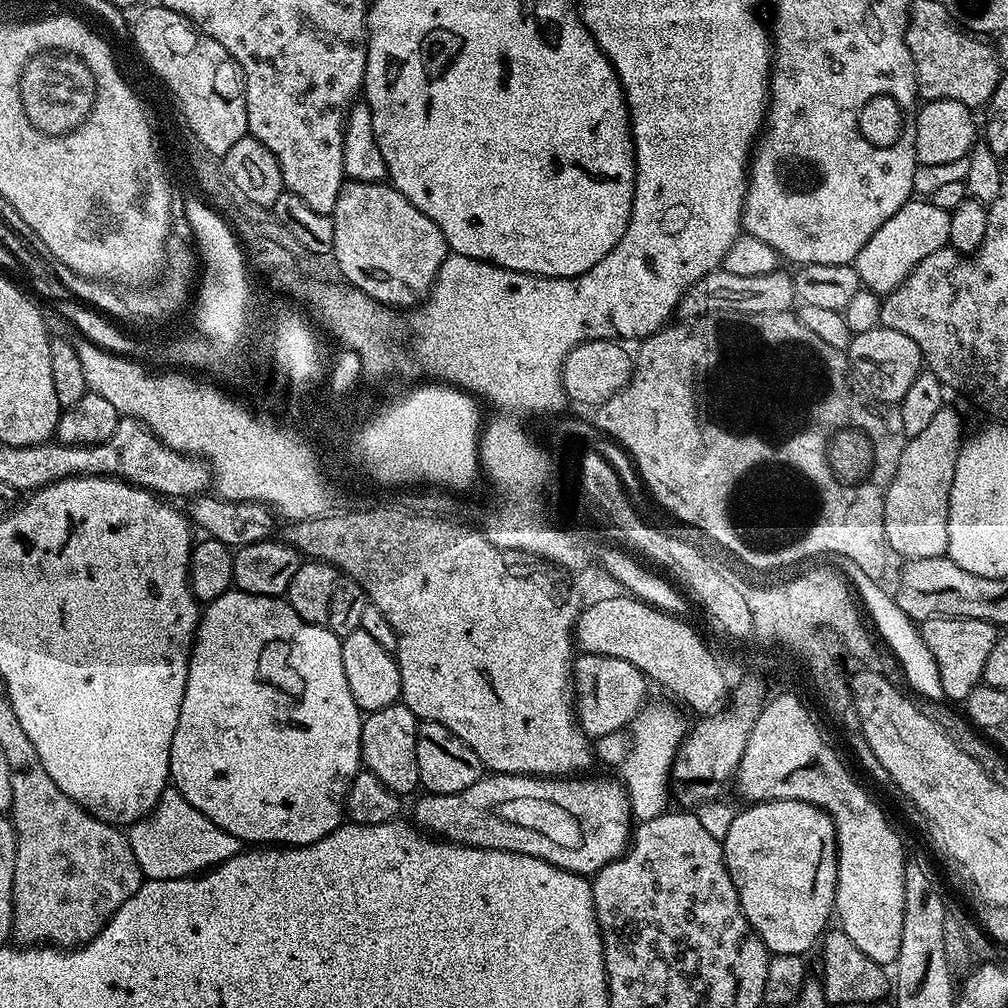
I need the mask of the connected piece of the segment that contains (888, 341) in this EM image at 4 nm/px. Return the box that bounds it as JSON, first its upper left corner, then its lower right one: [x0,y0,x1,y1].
[846,326,924,405]

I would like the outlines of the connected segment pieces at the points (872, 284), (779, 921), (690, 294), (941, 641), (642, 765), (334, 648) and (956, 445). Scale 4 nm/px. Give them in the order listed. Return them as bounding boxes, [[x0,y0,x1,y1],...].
[[854,199,952,298],[723,800,838,956],[678,270,797,321],[918,618,998,702],[622,703,686,806],[168,590,364,846],[884,406,965,561]]

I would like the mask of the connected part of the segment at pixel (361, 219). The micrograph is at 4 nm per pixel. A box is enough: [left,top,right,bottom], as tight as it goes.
[331,180,450,308]

